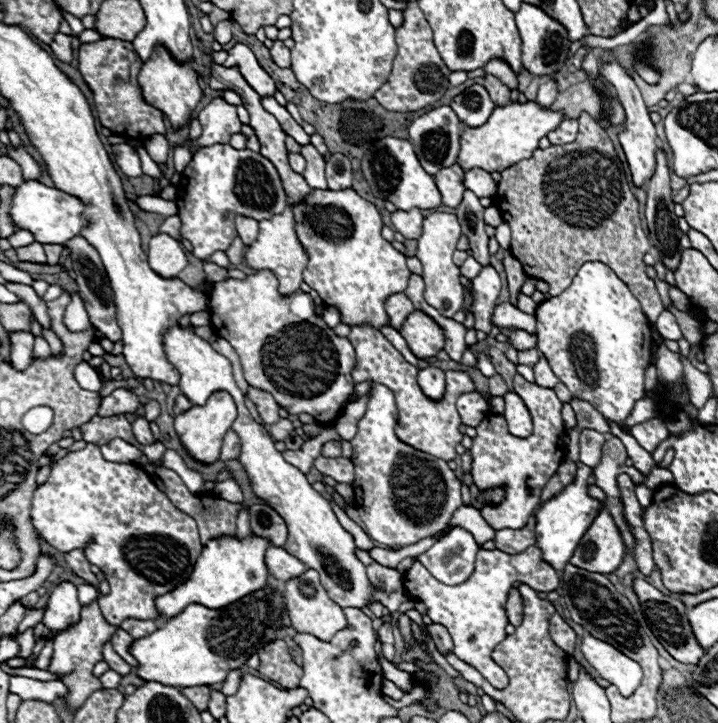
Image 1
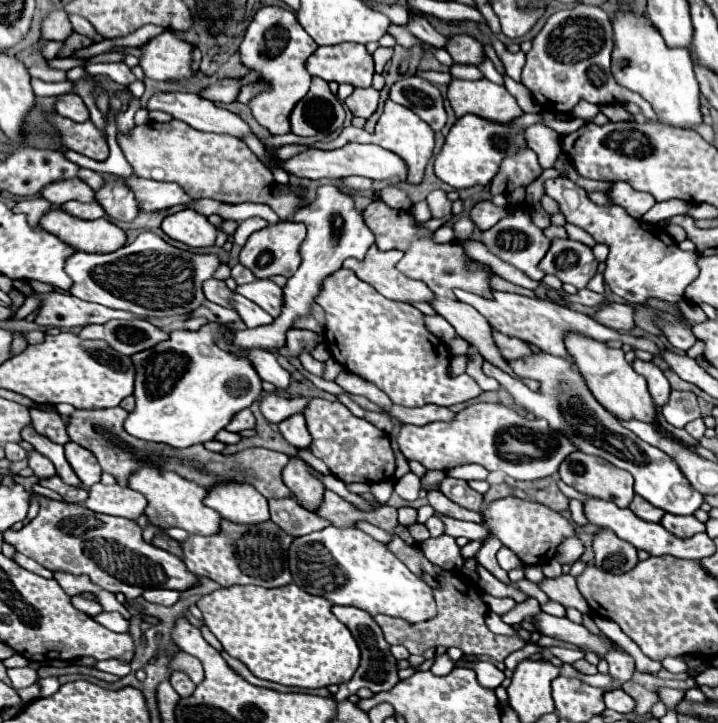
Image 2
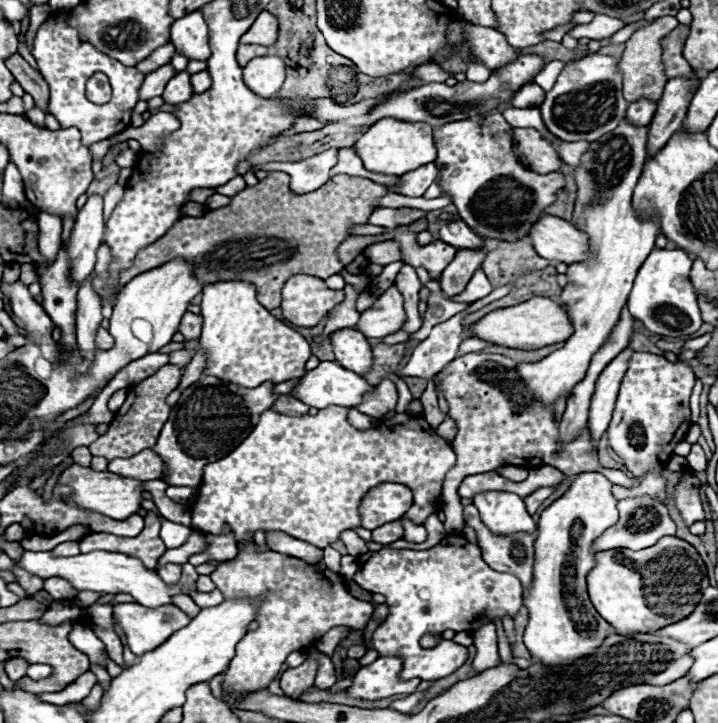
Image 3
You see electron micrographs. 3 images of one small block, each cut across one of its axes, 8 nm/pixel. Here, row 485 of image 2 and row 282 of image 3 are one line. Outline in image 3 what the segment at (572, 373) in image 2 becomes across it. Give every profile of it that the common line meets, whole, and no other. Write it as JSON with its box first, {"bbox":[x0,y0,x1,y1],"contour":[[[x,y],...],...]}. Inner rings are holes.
{"bbox":[628,248,702,336],"contour":[[[654,248],[652,254],[642,262],[628,298],[628,310],[648,332],[662,336],[684,336],[700,328],[702,316],[698,310],[694,286],[688,278],[690,268],[692,260],[684,250]]]}

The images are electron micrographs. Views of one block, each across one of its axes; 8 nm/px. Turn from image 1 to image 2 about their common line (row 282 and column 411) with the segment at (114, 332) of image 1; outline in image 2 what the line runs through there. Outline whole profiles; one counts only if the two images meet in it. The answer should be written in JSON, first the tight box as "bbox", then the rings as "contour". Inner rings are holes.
{"bbox":[390,76,446,132],"contour":[[[404,76],[390,88],[390,100],[410,108],[424,122],[440,132],[446,124],[446,110],[440,90],[420,76]]]}

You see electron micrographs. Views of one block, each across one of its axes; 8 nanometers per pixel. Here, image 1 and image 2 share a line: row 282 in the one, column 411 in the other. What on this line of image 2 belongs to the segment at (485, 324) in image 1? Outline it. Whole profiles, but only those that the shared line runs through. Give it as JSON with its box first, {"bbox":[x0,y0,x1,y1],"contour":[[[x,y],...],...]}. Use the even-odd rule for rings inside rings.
{"bbox":[394,472,421,501],"contour":[[[408,472],[401,479],[399,479],[394,485],[394,491],[403,499],[407,501],[414,501],[419,497],[421,489],[420,479]]]}

